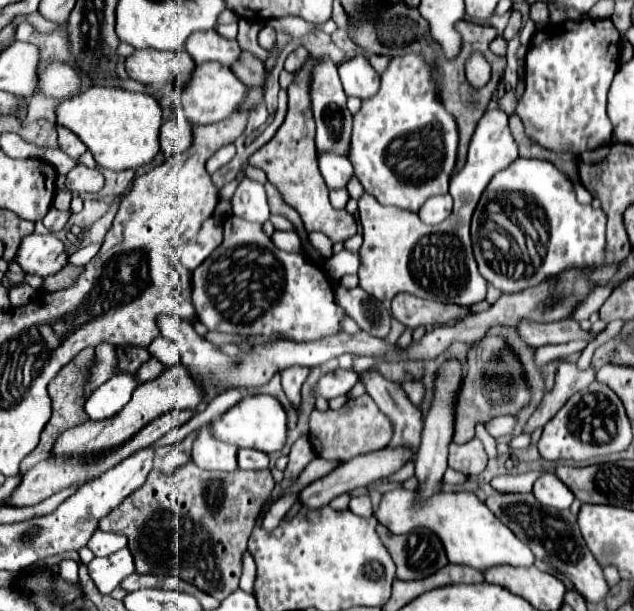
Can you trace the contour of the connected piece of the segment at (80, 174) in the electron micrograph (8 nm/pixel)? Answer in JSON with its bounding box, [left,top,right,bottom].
[65,165,103,193]

